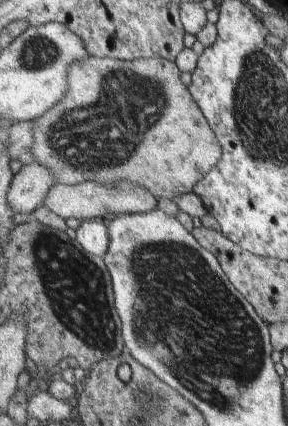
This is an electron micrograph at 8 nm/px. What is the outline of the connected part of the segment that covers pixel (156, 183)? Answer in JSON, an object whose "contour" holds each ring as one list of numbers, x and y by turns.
{"contour":[[92,56,69,69,69,84,69,92,62,101,32,123,35,161,51,167,60,183,96,180,120,184,122,180,130,180,146,186,157,198,172,200,193,191,194,185,221,160,221,143,189,86,182,83,182,71,176,62,158,56,135,60]]}

